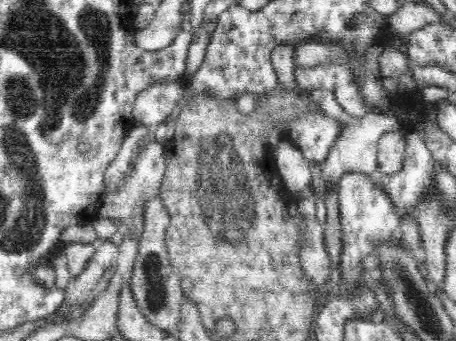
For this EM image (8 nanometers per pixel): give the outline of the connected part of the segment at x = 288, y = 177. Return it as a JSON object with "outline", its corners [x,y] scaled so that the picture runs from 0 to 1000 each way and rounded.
{"outline":[[[618,408],[599,440],[599,469],[605,504],[632,563],[647,575],[658,557],[680,545],[680,481],[649,425]]]}

